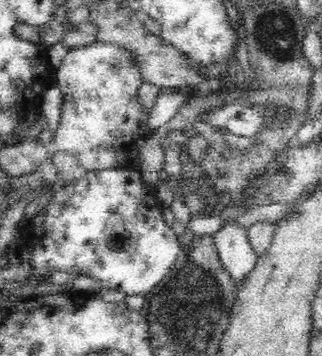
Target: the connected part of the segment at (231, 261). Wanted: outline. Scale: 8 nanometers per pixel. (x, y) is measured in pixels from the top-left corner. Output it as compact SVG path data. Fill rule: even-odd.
M228 223L216 231L212 239L222 267L236 283L236 290L241 290L260 258L250 242L249 230L238 223Z

